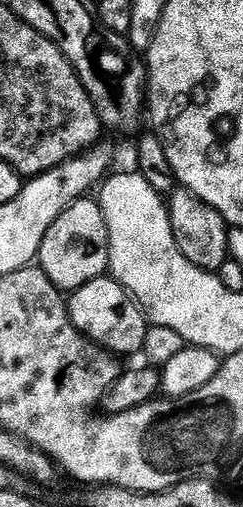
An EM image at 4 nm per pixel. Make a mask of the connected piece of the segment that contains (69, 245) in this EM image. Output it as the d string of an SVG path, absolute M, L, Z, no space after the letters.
M93 198L78 199L71 207L63 206L59 210L38 242L36 263L63 293L81 289L91 279L107 274L108 248L105 223L101 208Z

